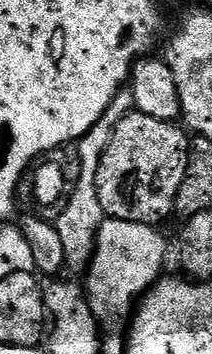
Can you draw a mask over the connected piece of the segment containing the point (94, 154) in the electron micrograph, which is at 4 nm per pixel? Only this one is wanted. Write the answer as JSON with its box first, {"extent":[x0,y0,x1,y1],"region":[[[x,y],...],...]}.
{"extent":[54,85,134,273],"region":[[[126,85],[120,89],[118,95],[114,97],[113,103],[103,112],[102,119],[78,142],[77,156],[80,160],[80,176],[76,181],[74,190],[68,196],[68,199],[70,199],[66,203],[65,209],[54,222],[61,243],[64,244],[66,268],[69,271],[71,269],[75,273],[81,270],[81,272],[84,272],[90,266],[91,258],[94,257],[95,238],[98,236],[99,228],[105,220],[101,201],[97,196],[97,167],[100,166],[101,155],[107,150],[108,141],[116,123],[134,109],[134,91],[132,86]]]}

